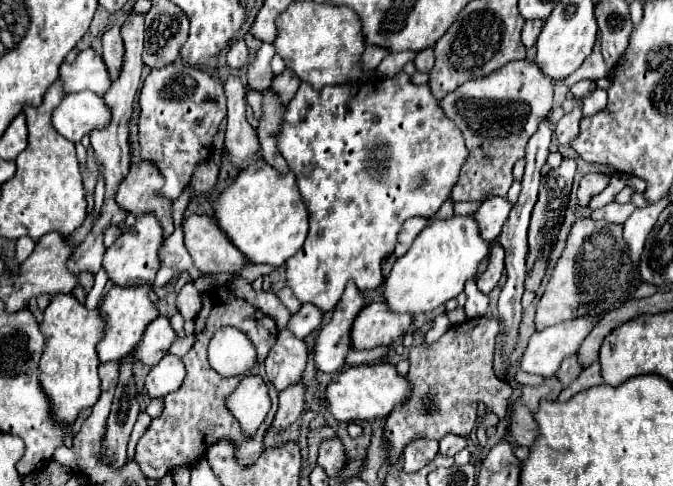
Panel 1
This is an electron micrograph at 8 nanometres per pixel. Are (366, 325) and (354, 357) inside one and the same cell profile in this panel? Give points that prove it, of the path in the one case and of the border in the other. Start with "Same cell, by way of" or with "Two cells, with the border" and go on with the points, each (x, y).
Two cells, with the border (352, 349), (372, 350), (373, 348), (390, 346)

